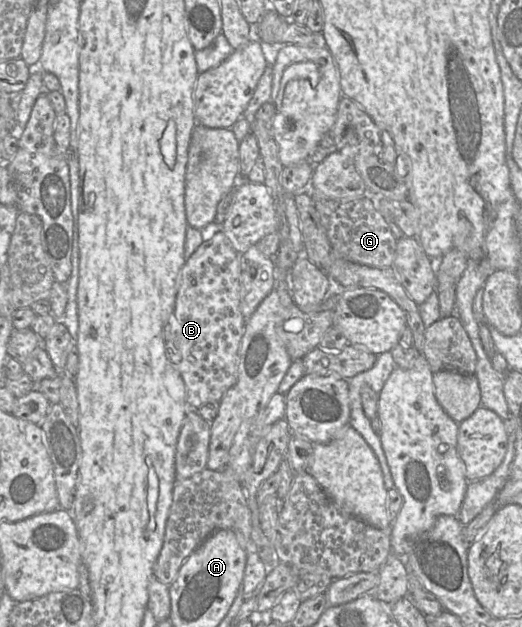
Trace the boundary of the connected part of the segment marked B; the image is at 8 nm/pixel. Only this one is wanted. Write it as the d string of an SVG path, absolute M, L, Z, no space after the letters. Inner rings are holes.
M222 230L203 241L178 274L175 303L162 329L162 341L166 356L184 381L189 408L197 409L209 402L219 402L237 380L238 351L245 330L245 318L240 309L240 290L240 254L232 248Z

